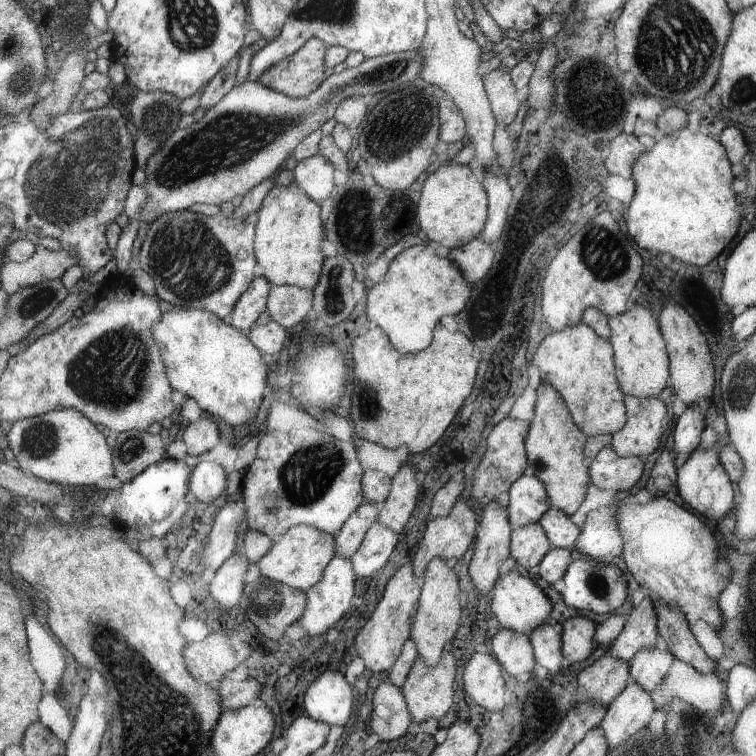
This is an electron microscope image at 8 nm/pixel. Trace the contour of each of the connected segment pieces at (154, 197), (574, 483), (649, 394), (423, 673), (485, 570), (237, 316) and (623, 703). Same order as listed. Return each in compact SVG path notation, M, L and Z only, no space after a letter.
M421 50L417 52L405 52L405 54L387 54L379 58L365 58L357 68L347 68L341 74L333 74L323 82L315 94L309 98L291 98L283 92L271 90L269 86L261 82L245 82L239 88L233 88L217 106L209 108L205 118L201 122L193 122L185 130L173 132L167 142L149 158L147 170L145 170L145 188L149 194L149 200L141 212L141 218L137 224L147 224L151 226L163 214L173 214L173 212L185 212L191 206L197 204L215 204L221 206L227 200L233 200L235 196L247 196L251 190L255 190L263 182L271 182L283 168L285 162L295 154L299 144L317 132L321 124L337 116L339 104L351 96L361 96L369 98L377 92L385 90L397 90L399 84L411 86L415 78L421 78L421 72L425 70L425 60L421 58Z
M543 384L537 396L539 398L535 406L535 420L531 422L531 430L525 440L527 456L531 462L531 474L535 474L547 486L551 506L571 516L583 502L585 484L591 482L589 470L583 464L583 452L581 452L585 446L585 436L575 426L563 394L553 384Z
M633 302L633 306L607 320L611 328L611 336L607 338L611 346L615 346L615 374L619 374L619 388L625 396L633 398L657 398L671 380L671 364L669 354L665 352L665 344L659 334L661 328L657 328L655 318L639 304Z
M447 650L443 654L443 662L439 666L429 666L423 658L419 658L407 678L407 682L403 684L403 694L407 698L407 704L409 704L409 710L413 714L413 720L415 724L421 724L429 718L435 718L437 722L453 708L455 704L455 678L457 678L457 664L455 664L455 654L451 650Z
M491 502L487 508L483 508L483 516L481 516L481 528L479 528L479 536L473 544L473 560L471 560L471 578L479 590L479 594L483 598L489 598L501 578L501 568L503 564L513 556L511 546L513 546L513 532L515 526L509 520L509 512L507 508L503 508L499 502Z
M263 276L255 278L253 286L247 290L247 294L243 294L239 304L235 306L235 310L229 318L229 324L239 328L241 332L249 334L255 328L255 322L259 320L259 316L267 310L273 288L275 288L275 284L271 284L267 278L263 278Z
M629 682L623 692L609 704L603 720L597 724L603 730L609 752L621 748L629 738L643 730L653 710L653 698L639 684Z

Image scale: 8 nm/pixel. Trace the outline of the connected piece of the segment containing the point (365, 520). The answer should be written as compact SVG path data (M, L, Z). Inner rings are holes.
M365 502L351 518L349 522L335 534L335 542L337 542L337 554L341 558L351 560L359 548L365 542L367 532L371 530L371 526L375 526L379 522L379 514L381 514L381 506L379 504L369 504Z

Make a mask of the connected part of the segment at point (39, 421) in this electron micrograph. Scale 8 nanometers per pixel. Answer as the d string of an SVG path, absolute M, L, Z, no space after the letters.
M55 410L45 416L29 418L13 424L7 434L9 446L15 452L15 464L27 474L39 476L53 484L75 488L99 488L103 478L111 478L117 472L115 452L109 446L105 434L95 426L87 414L79 410Z

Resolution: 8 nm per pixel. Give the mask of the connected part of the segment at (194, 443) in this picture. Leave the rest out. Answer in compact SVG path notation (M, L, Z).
M199 418L187 426L183 440L187 444L187 454L199 456L217 446L221 430L213 418Z

